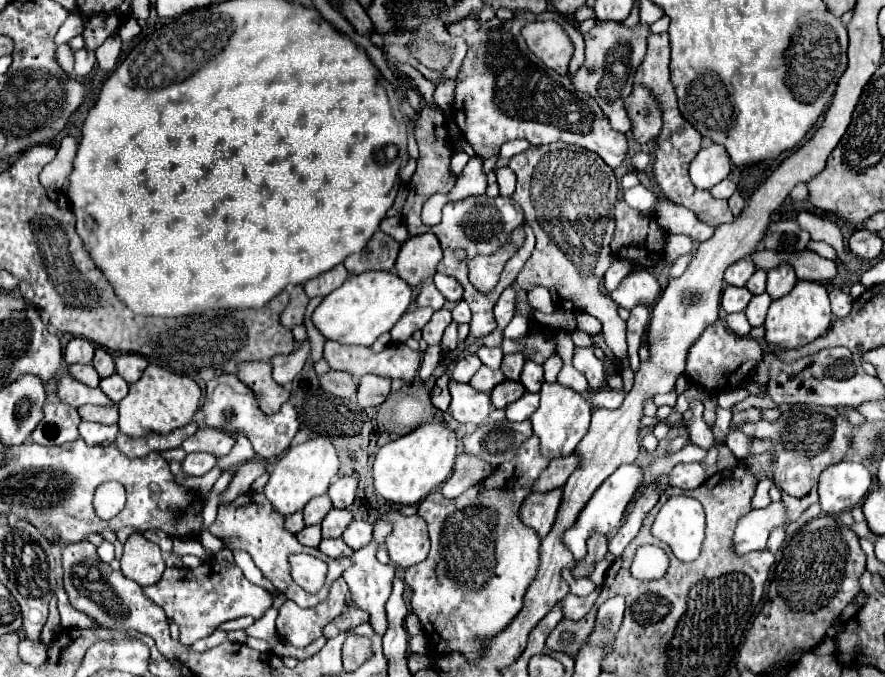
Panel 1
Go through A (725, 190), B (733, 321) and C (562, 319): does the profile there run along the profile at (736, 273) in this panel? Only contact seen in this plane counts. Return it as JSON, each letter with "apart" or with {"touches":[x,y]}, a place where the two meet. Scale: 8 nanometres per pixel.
{"A":"apart","B":"apart","C":"apart"}

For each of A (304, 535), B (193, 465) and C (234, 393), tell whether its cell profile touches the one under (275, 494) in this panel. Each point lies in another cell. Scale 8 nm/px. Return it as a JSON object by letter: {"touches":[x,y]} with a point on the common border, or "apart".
{"A":"apart","B":"apart","C":{"touches":[282,453]}}

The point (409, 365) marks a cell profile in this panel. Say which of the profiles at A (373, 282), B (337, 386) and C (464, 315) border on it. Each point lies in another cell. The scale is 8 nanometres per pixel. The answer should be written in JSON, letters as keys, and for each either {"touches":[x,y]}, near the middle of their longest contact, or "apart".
{"A":{"touches":[347,344]},"B":{"touches":[346,372]},"C":"apart"}

